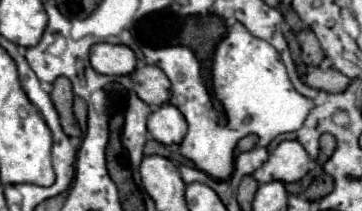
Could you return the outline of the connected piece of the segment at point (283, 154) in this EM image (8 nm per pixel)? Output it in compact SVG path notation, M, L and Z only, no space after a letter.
M284 140L278 144L278 148L270 154L268 162L264 162L252 176L260 182L298 182L300 178L306 176L310 164L310 156L298 144L296 140Z

